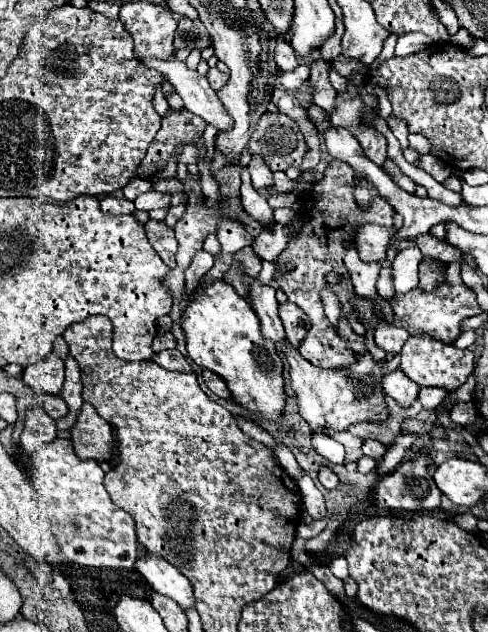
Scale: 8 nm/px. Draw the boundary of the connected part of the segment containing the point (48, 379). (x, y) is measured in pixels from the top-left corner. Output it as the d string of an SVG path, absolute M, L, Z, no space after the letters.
M57 354L31 364L23 370L23 382L45 394L59 394L65 380L65 364Z

